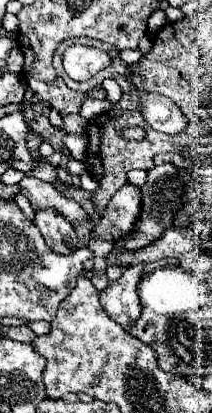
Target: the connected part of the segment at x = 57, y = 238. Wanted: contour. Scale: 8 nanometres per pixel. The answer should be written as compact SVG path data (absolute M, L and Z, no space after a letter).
M35 209L33 223L45 237L49 249L53 249L55 253L67 255L79 247L79 239L73 225L55 209Z

